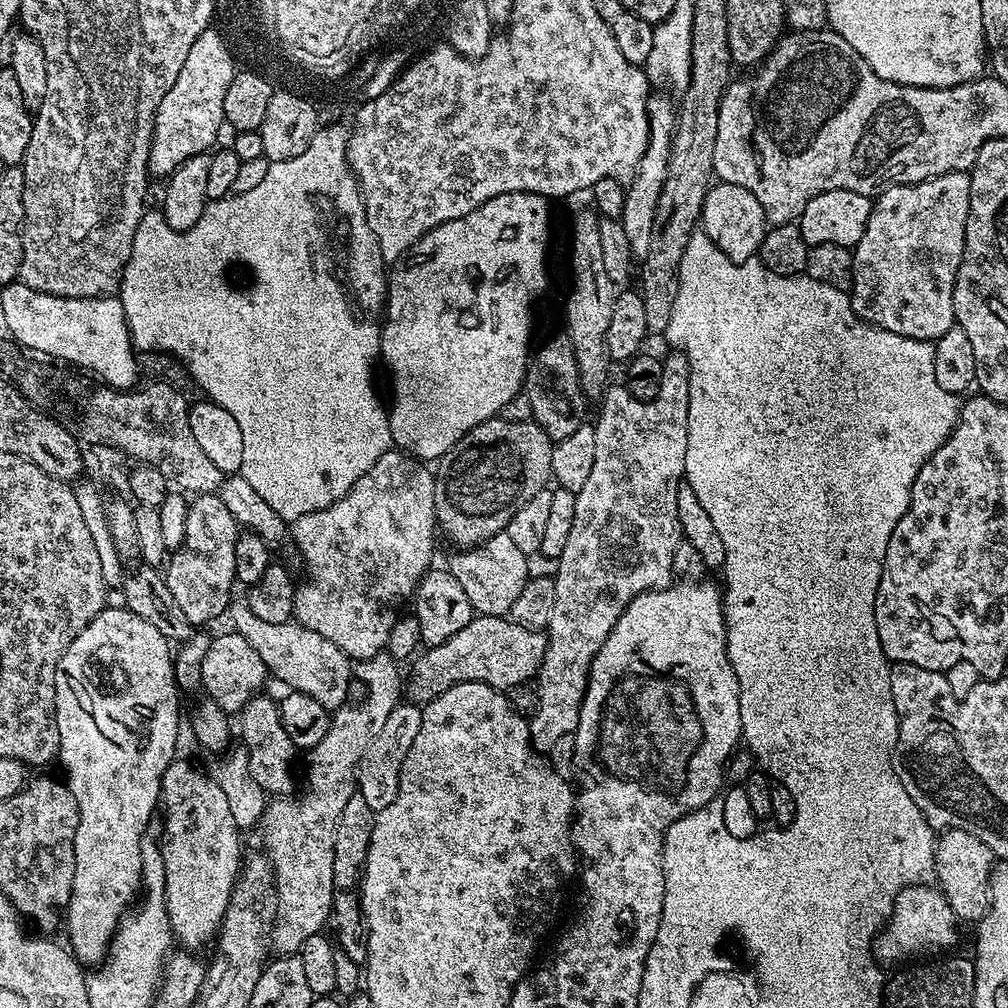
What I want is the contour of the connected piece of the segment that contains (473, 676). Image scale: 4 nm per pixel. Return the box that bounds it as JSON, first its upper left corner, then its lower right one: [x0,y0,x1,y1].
[406,615,547,706]

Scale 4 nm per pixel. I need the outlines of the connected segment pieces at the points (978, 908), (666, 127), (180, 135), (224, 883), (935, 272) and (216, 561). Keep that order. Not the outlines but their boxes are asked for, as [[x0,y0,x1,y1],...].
[[935,828,994,922],[619,94,678,258],[148,26,236,178],[160,759,242,950],[852,172,970,341],[162,492,238,626]]

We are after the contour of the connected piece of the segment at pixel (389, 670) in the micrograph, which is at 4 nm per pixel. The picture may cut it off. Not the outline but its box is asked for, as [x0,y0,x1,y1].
[258,651,404,956]

